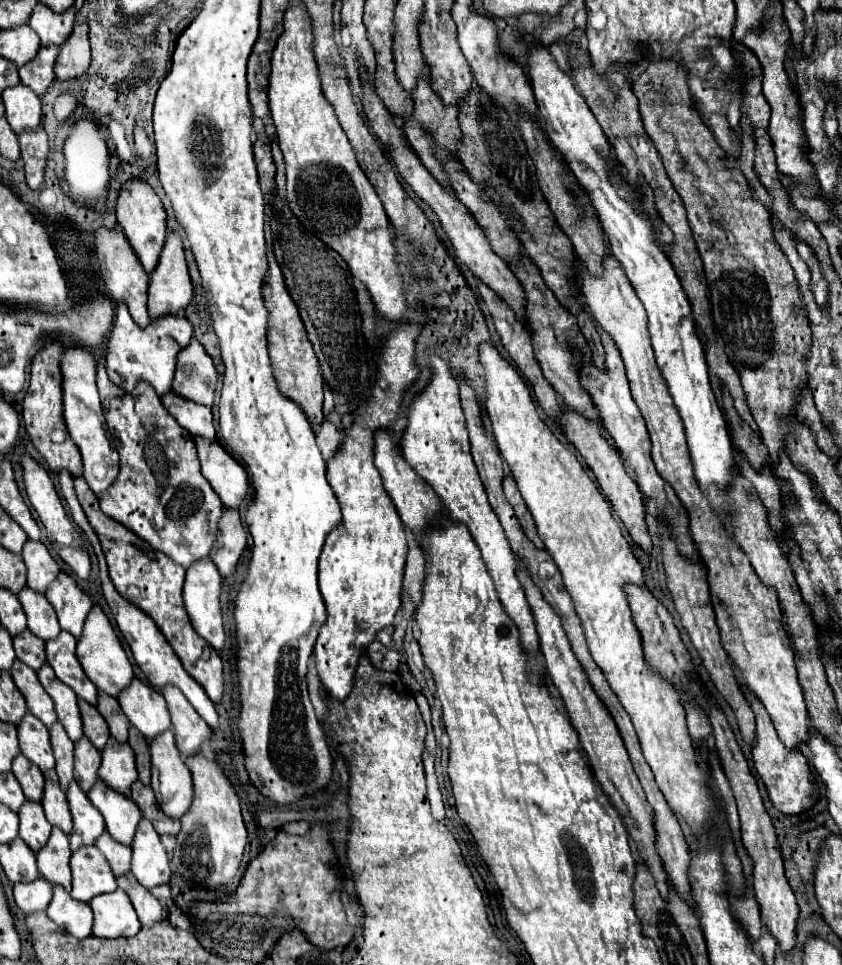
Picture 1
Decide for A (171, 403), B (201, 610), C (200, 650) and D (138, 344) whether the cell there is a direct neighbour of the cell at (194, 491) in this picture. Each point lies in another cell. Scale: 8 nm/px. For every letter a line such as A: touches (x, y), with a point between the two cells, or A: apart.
A: touches (175, 419)
B: touches (196, 561)
C: touches (138, 535)
D: touches (134, 386)

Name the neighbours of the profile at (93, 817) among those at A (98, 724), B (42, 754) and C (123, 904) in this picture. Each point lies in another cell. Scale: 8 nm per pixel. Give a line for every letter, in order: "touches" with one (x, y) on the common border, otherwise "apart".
A: apart
B: apart
C: apart

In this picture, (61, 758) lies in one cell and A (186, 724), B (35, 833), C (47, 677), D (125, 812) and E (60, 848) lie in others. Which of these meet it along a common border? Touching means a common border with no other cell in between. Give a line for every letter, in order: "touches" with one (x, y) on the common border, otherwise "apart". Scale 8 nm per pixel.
A: apart
B: apart
C: touches (66, 731)
D: apart
E: apart

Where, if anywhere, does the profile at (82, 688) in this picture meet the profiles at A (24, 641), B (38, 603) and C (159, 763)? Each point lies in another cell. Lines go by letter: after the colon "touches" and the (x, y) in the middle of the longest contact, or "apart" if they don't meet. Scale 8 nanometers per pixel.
A: touches (44, 651)
B: touches (54, 637)
C: apart

